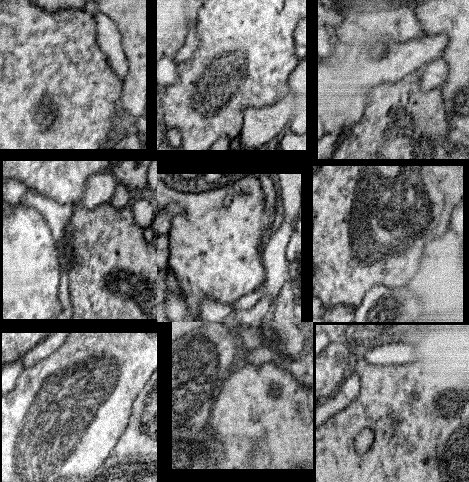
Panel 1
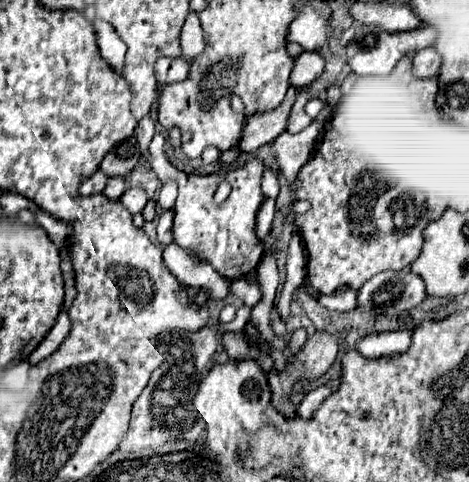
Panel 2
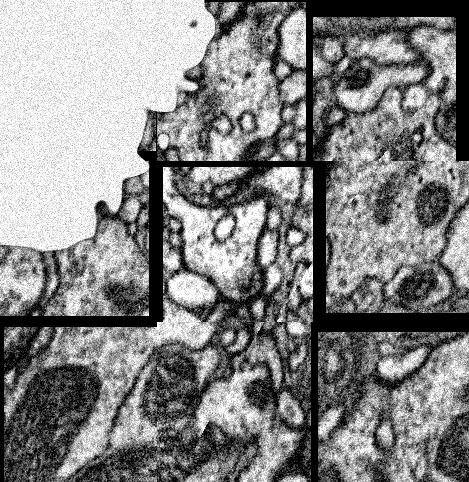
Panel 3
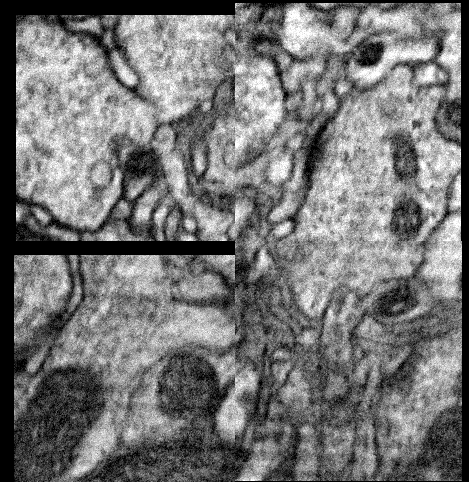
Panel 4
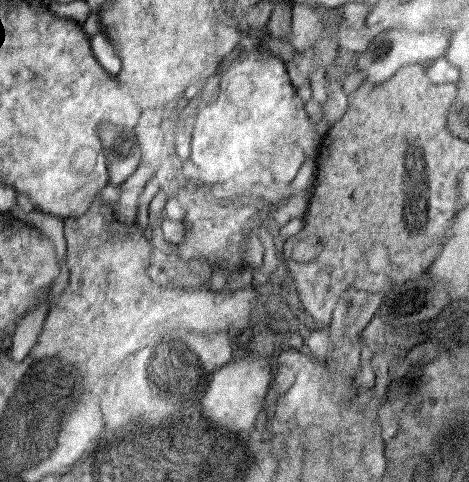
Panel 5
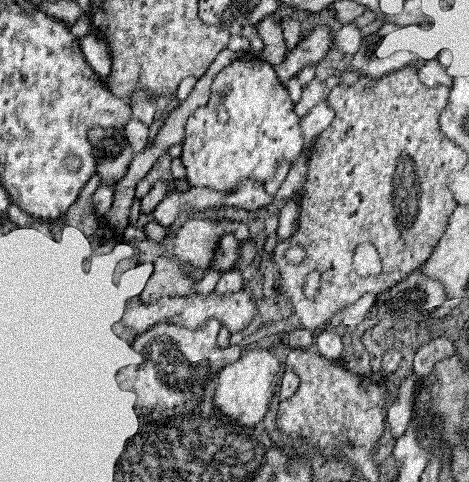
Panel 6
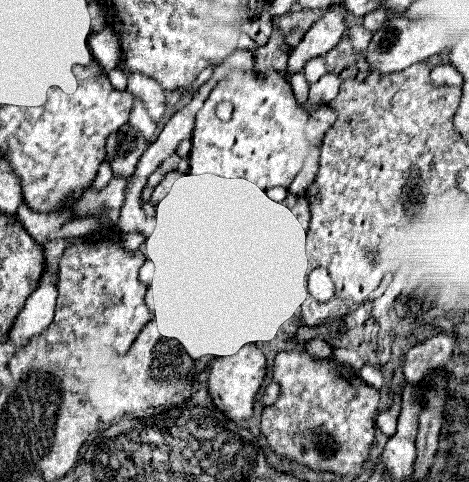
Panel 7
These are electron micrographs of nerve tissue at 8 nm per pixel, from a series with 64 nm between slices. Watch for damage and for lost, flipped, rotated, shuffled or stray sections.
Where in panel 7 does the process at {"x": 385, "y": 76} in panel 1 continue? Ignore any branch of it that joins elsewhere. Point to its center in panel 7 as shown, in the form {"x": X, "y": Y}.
{"x": 402, "y": 43}

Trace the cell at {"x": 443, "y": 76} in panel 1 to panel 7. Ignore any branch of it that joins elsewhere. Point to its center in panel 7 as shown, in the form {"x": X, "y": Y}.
{"x": 445, "y": 74}

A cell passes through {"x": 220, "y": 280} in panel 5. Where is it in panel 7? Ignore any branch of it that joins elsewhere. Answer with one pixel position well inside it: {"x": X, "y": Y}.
{"x": 170, "y": 354}

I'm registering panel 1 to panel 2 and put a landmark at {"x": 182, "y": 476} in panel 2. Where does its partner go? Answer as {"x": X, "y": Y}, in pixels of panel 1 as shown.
{"x": 190, "y": 450}

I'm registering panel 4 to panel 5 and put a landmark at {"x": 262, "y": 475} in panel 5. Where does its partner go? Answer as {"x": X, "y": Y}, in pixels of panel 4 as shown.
{"x": 254, "y": 473}

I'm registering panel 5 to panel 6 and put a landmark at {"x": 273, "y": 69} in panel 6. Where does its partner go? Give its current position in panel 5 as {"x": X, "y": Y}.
{"x": 282, "y": 67}

